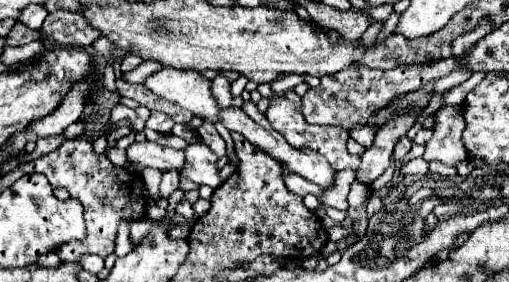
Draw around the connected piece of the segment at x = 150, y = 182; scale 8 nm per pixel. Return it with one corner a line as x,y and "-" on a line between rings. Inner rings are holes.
145,167
141,177
143,177
143,181
145,181
145,187
147,187
147,191
149,191
149,197
151,197
153,201
159,201
159,199
161,199
161,195
159,195
159,181
161,181
161,173
159,173
159,171
155,171
155,169

